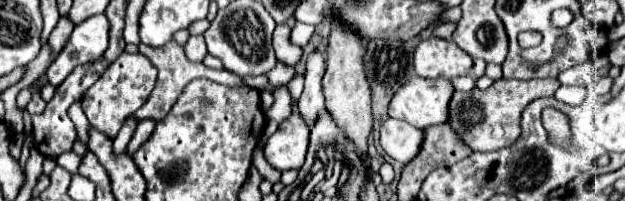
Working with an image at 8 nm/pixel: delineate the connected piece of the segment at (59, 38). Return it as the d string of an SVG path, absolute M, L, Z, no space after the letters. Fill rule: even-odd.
M60 17L58 25L56 25L54 31L50 33L50 45L52 45L52 49L54 49L54 55L60 53L62 45L68 41L72 29L74 29L74 23L72 23L68 17Z

